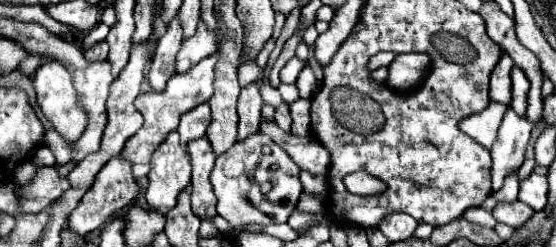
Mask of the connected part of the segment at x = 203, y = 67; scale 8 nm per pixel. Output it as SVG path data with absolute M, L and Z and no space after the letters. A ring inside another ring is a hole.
M219 51L213 53L213 57L207 57L203 61L199 61L197 67L189 69L187 73L183 75L173 75L169 79L169 87L165 87L165 91L157 93L157 91L147 91L143 95L137 97L135 105L137 109L141 111L145 123L143 127L125 143L125 149L121 151L123 157L131 163L131 169L133 169L133 177L145 177L149 173L149 161L151 161L151 155L153 151L161 145L161 141L165 141L165 137L177 129L179 125L179 117L183 113L187 113L189 109L197 107L199 103L203 101L209 101L211 95L213 95L213 67L217 63L217 57L219 57Z

